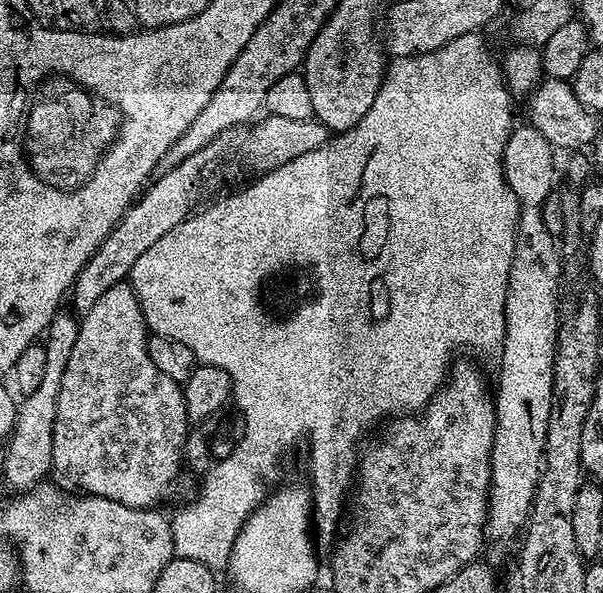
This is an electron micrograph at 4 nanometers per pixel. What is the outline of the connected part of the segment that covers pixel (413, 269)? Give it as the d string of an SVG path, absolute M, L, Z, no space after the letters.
M482 33L466 34L465 36L457 36L457 40L449 40L449 44L445 44L441 48L437 48L428 54L414 54L408 58L395 58L394 61L386 67L383 83L377 92L377 96L373 96L373 104L369 104L369 112L365 112L365 116L361 116L361 120L353 128L336 133L334 136L328 137L325 144L321 144L321 148L313 148L313 152L305 152L305 156L297 156L297 160L289 160L289 164L281 164L281 168L276 170L268 170L260 173L259 178L252 186L247 186L244 190L239 190L236 194L231 194L228 198L223 198L220 202L215 202L212 206L204 205L198 212L192 213L184 222L177 224L177 228L173 228L173 232L169 232L165 236L161 236L161 240L157 240L157 244L152 244L149 249L143 253L137 260L137 264L133 264L129 275L129 285L135 291L139 307L143 313L143 318L147 321L147 328L151 334L160 334L166 338L177 340L181 344L185 344L193 352L193 356L202 365L216 366L225 371L231 381L231 397L233 406L239 409L239 414L243 417L243 435L239 438L239 443L231 450L231 455L224 460L223 463L212 465L211 469L202 475L203 487L199 490L199 495L192 500L188 506L183 506L176 512L175 518L170 519L171 531L173 532L173 548L175 549L175 557L184 558L185 560L197 560L197 564L205 564L212 572L219 572L226 567L228 560L231 559L231 549L237 540L237 536L241 532L241 528L245 524L245 520L259 507L259 503L267 497L271 481L279 474L279 461L283 458L283 453L286 450L291 450L298 444L302 438L307 438L307 466L311 469L311 482L309 481L309 489L313 495L313 530L317 535L317 542L320 547L330 547L336 541L337 533L335 529L340 529L341 518L339 522L339 513L344 513L345 499L348 497L349 491L353 486L353 479L357 474L357 459L360 457L361 449L355 441L370 428L374 422L379 422L382 418L386 420L394 419L396 416L410 416L419 413L431 402L431 397L443 387L447 381L447 375L453 365L453 359L456 357L455 350L472 350L475 354L491 354L503 345L503 337L505 336L505 296L507 295L507 285L509 284L509 268L513 260L513 248L515 247L515 228L519 225L519 201L517 196L513 196L513 192L507 187L507 181L503 175L503 153L505 152L505 144L509 140L513 129L513 121L511 122L511 101L513 95L507 89L507 84L503 80L503 71L497 58L487 51L487 42L483 39Z

